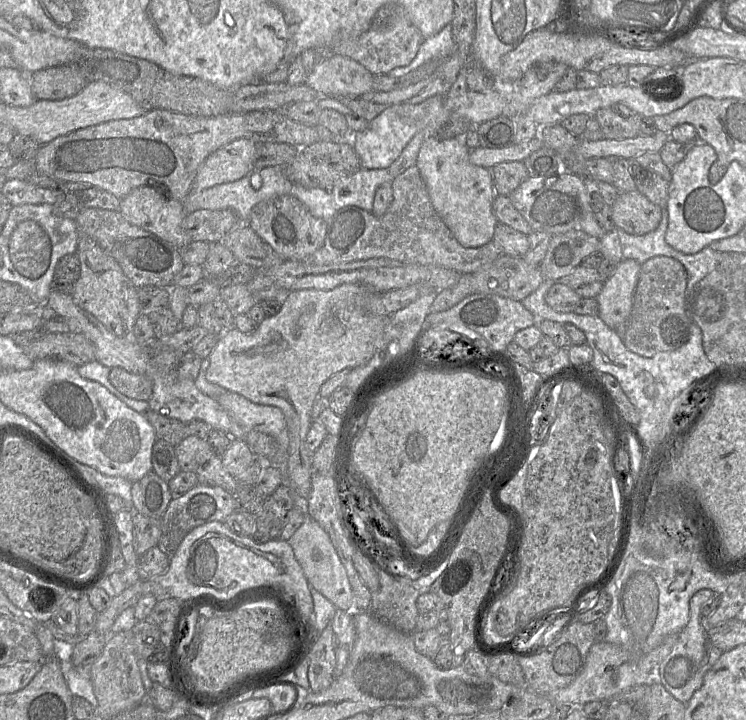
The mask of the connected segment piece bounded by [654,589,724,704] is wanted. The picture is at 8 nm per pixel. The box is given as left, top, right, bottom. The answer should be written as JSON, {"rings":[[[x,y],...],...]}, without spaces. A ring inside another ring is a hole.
{"rings":[[[701,589],[691,597],[689,622],[679,633],[671,652],[661,662],[657,677],[654,676],[654,682],[661,683],[674,698],[684,704],[687,704],[694,692],[702,686],[704,675],[724,653],[711,643],[708,636],[709,627],[701,614],[701,607],[708,599],[721,595],[709,589]]]}

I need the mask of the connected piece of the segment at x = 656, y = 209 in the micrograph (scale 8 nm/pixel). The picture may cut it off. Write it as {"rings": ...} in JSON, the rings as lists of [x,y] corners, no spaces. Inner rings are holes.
{"rings":[[[637,189],[619,193],[611,205],[615,227],[634,236],[654,231],[660,224],[662,208],[652,203]]]}

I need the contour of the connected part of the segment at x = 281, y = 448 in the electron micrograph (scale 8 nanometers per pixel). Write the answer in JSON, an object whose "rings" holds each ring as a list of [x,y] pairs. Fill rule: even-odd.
{"rings":[[[229,392],[222,394],[217,402],[242,427],[266,433],[278,443],[275,464],[283,468],[286,475],[289,435],[284,413],[275,406],[251,402],[245,397]]]}

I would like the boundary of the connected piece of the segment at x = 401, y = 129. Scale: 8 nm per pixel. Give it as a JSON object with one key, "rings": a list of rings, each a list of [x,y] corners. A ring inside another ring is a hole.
{"rings":[[[391,106],[365,130],[353,133],[351,144],[362,169],[384,169],[400,156],[417,132],[414,121],[398,115]]]}

